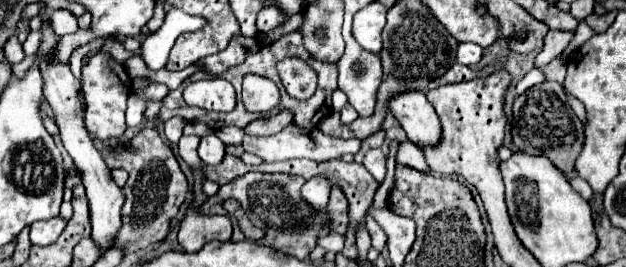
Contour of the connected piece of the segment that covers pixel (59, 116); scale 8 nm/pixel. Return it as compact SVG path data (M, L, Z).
M48 18L42 22L40 34L42 34L42 44L40 44L40 50L36 54L36 60L40 62L40 70L44 70L44 98L48 100L48 104L54 110L54 118L56 118L56 124L58 124L58 130L60 130L60 136L62 136L62 144L68 150L76 168L82 174L82 182L86 186L86 196L88 196L88 202L90 202L92 238L96 240L96 244L100 248L104 248L104 246L108 248L110 246L108 242L112 240L112 236L120 228L120 208L124 204L124 194L116 186L116 182L112 180L110 170L104 164L104 158L94 148L94 144L92 144L92 140L86 132L84 116L82 116L84 104L76 96L78 88L76 88L76 78L70 72L70 64L68 62L52 62L52 58L48 58L48 50L52 50L52 46L56 46L56 42L58 42L58 34L54 34L54 28L52 28Z

